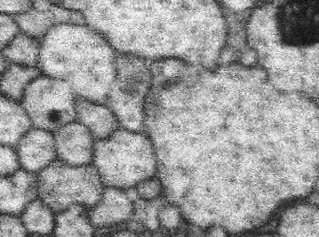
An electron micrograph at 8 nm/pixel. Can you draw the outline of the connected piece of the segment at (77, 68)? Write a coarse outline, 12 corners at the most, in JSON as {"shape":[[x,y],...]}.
{"shape":[[86,24],[40,35],[39,74],[103,105],[114,51]]}

